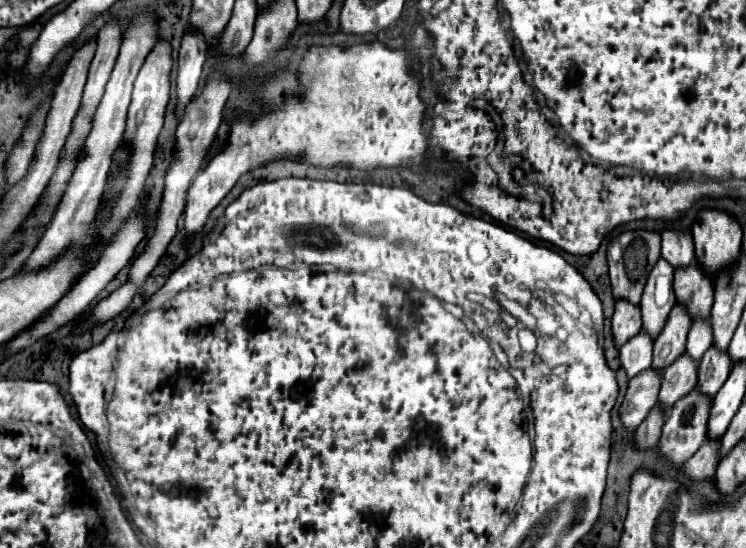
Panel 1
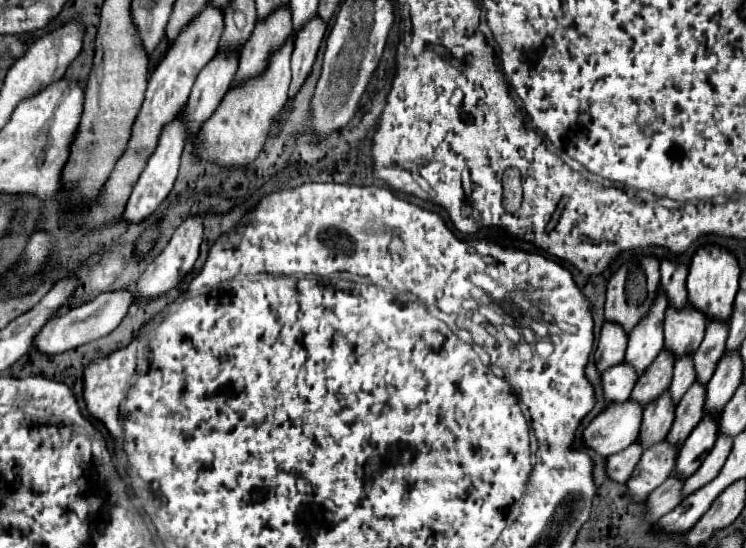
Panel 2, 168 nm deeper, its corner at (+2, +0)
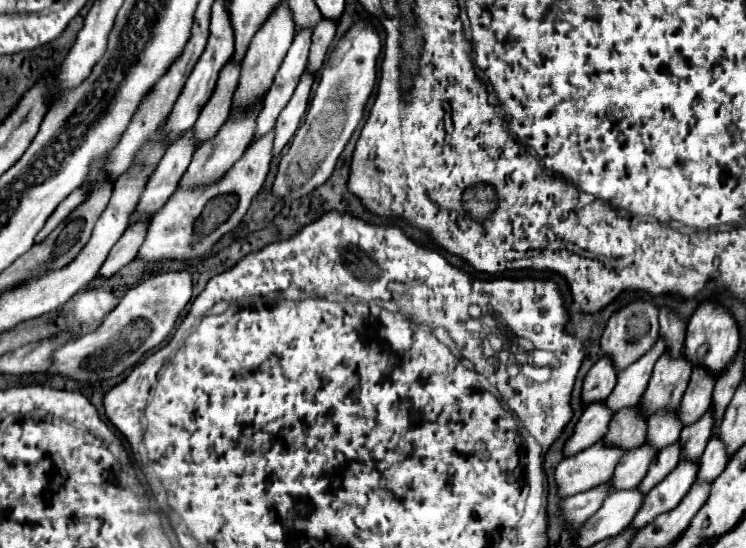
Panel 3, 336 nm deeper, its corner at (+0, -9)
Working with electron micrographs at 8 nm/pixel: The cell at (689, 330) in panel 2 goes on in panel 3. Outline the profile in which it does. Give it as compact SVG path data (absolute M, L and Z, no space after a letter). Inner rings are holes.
M664 353L654 365L654 373L650 385L642 397L642 405L646 415L652 415L662 407L678 407L684 395L684 389L690 381L692 363L686 355L672 357Z

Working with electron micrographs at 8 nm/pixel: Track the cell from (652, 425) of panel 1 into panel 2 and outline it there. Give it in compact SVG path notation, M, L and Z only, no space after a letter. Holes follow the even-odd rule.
M638 442L630 444L626 450L610 456L608 462L606 462L606 474L608 474L608 478L612 482L624 484L630 478L634 466L638 464L640 456L642 456L642 446Z

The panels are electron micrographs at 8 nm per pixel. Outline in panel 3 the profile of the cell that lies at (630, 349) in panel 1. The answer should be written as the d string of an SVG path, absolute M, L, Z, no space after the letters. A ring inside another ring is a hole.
M594 401L592 405L588 405L574 429L574 435L566 441L564 453L566 455L578 453L580 449L602 439L608 433L608 425L612 417L614 417L614 411L606 405L606 401Z

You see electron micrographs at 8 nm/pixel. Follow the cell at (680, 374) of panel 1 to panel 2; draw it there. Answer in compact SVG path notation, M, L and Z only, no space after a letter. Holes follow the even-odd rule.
M664 392L658 400L654 400L654 404L644 408L638 434L638 442L642 444L642 448L646 450L650 448L650 444L658 444L658 440L664 440L672 422L674 422L674 404L668 392Z

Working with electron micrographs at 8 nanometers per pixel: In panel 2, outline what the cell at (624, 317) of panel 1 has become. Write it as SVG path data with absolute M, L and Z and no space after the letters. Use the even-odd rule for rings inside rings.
M606 322L602 326L598 348L596 348L596 354L594 354L598 374L602 374L612 364L620 364L624 360L626 340L628 340L628 334L618 324Z

